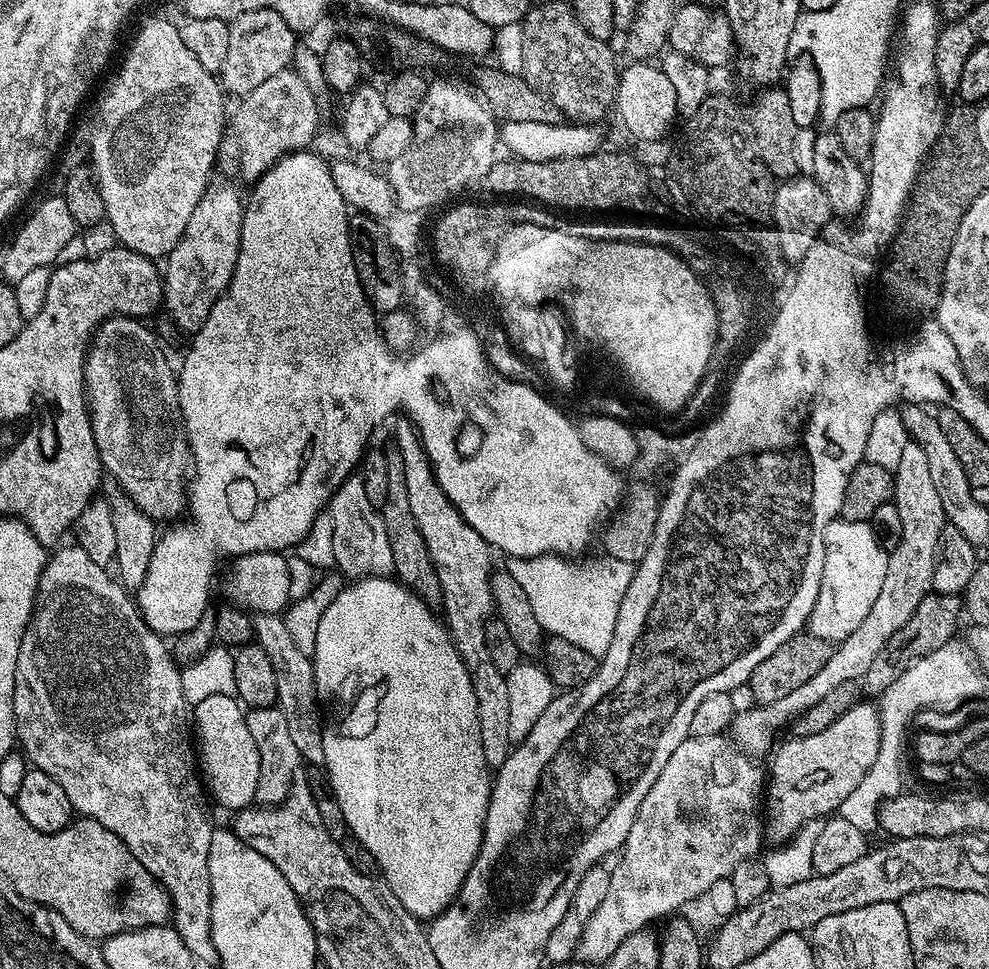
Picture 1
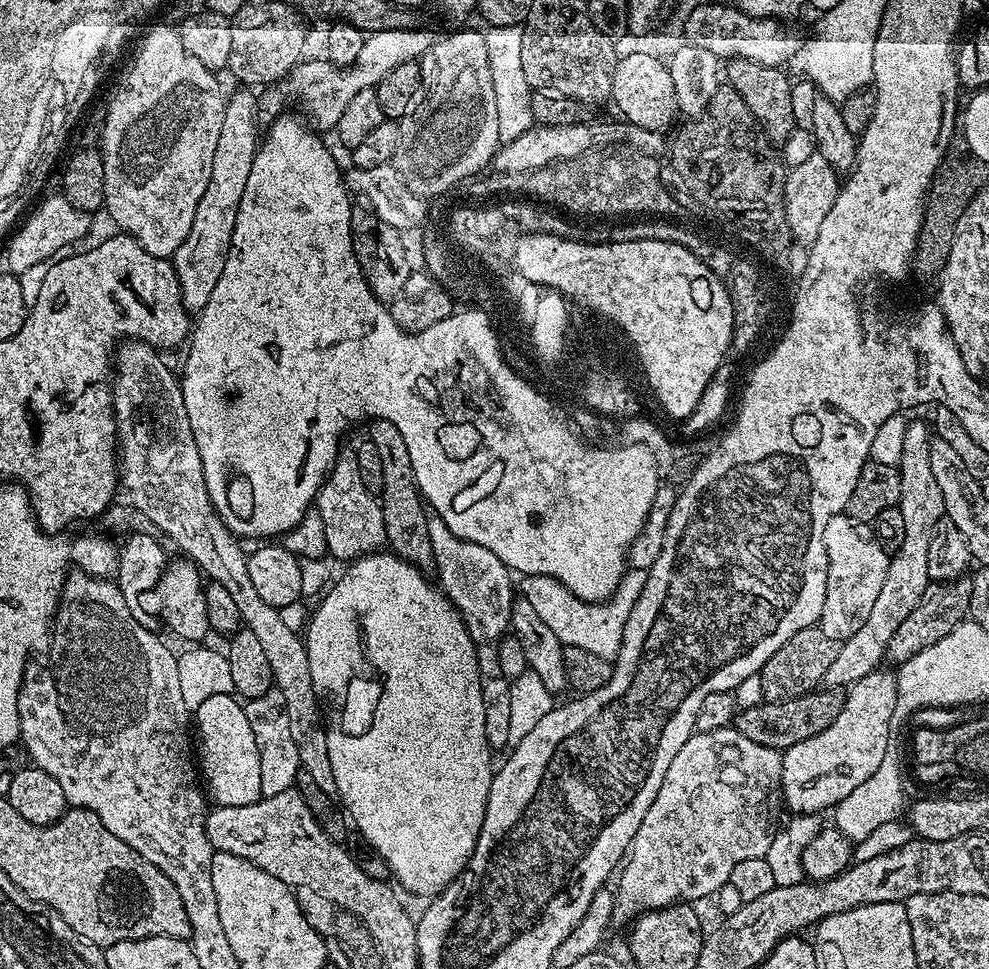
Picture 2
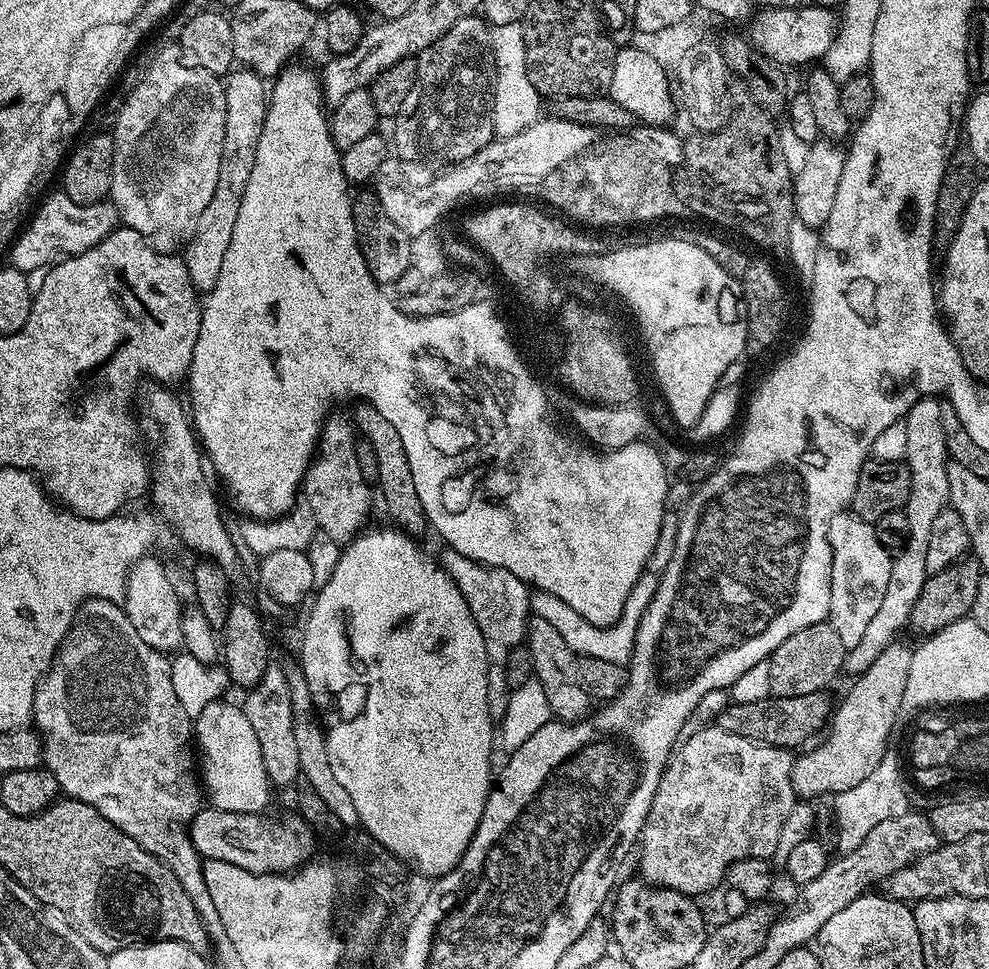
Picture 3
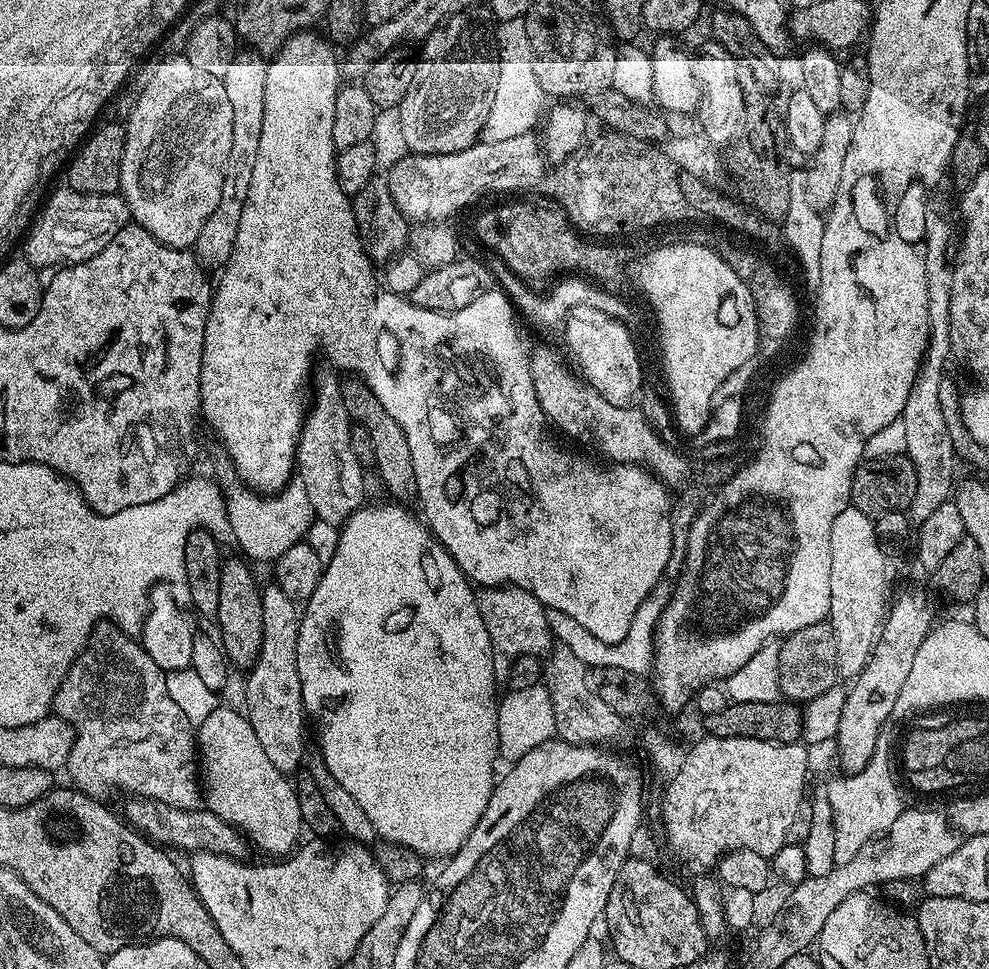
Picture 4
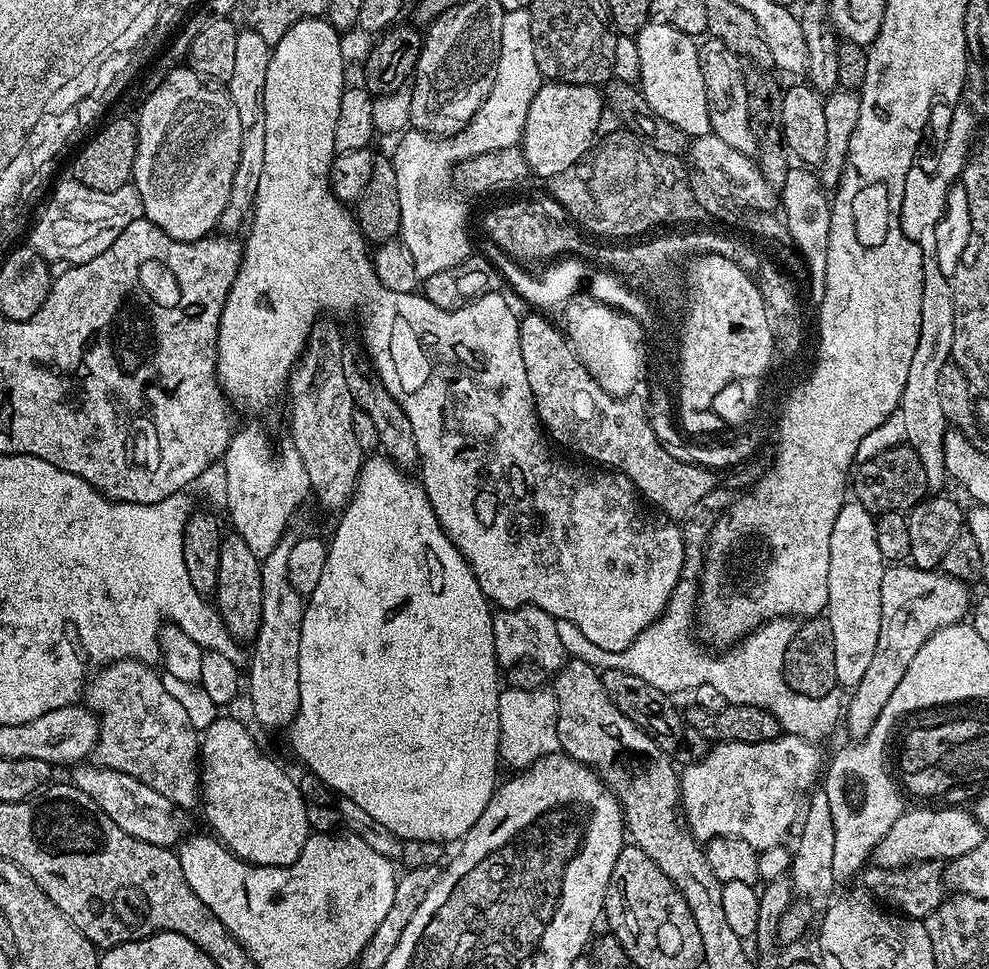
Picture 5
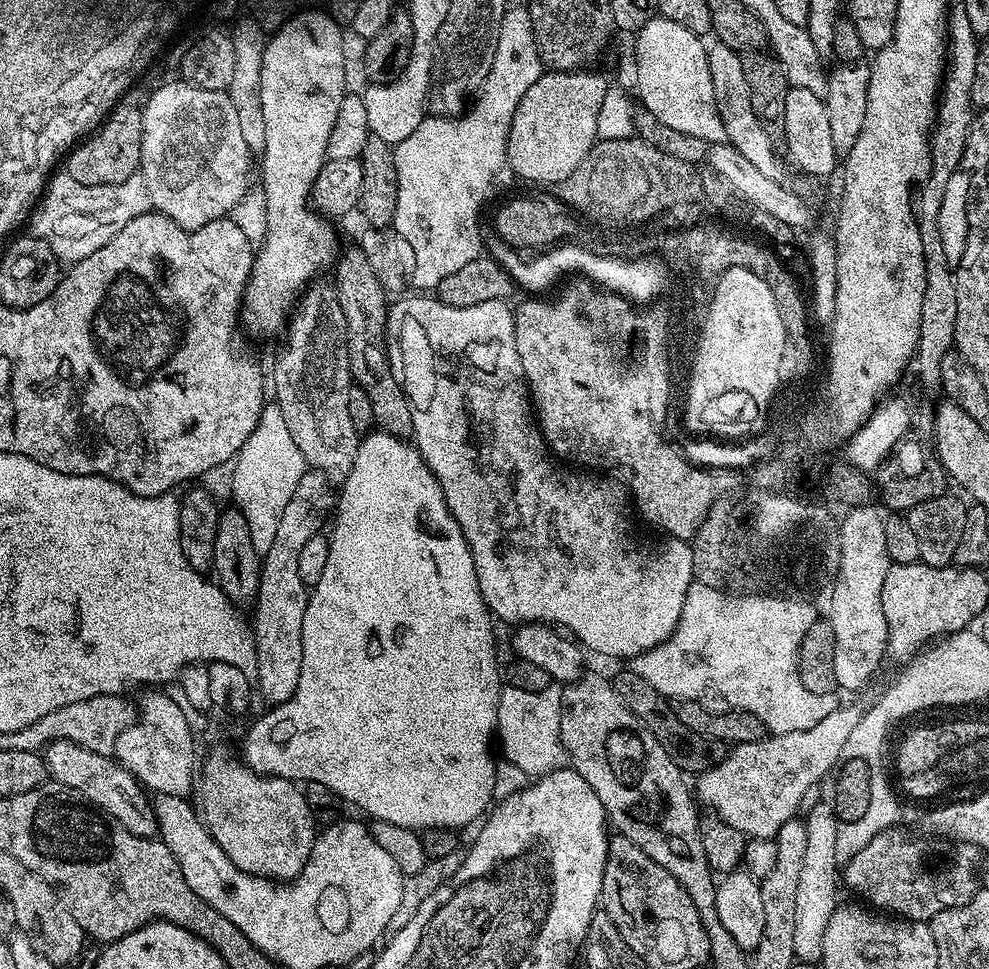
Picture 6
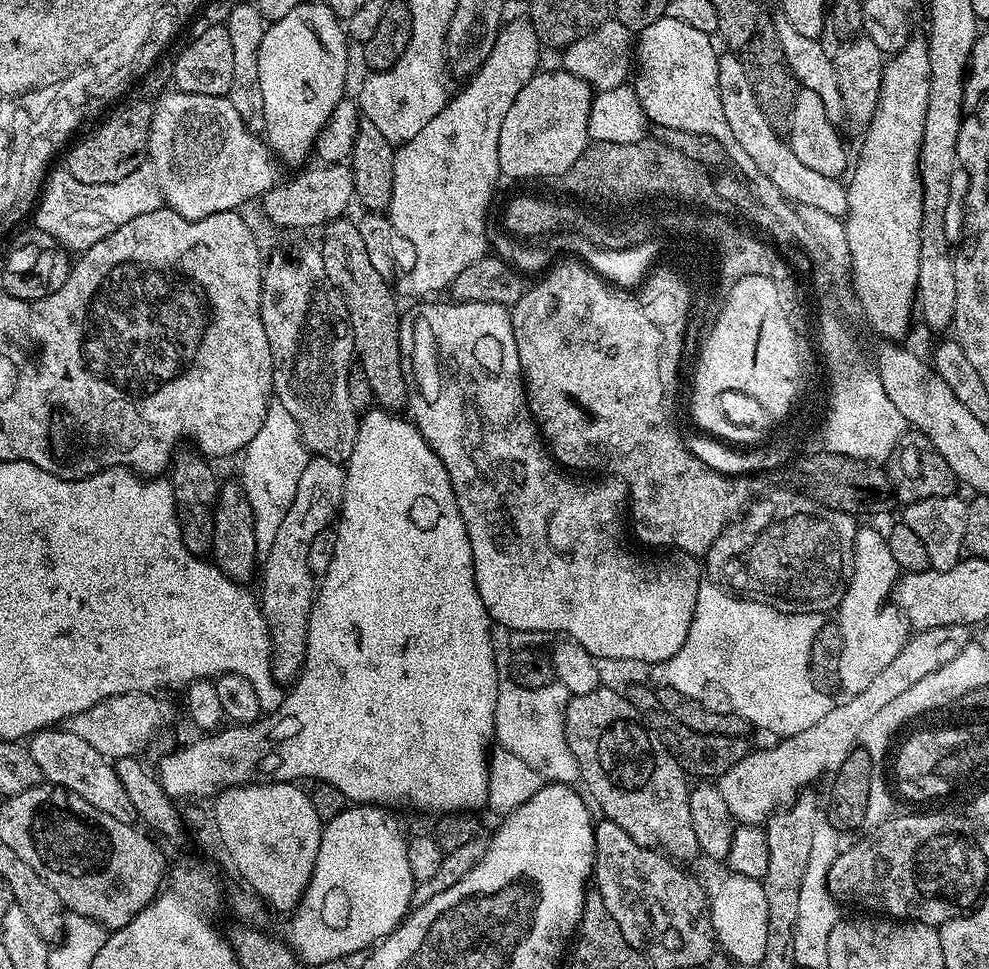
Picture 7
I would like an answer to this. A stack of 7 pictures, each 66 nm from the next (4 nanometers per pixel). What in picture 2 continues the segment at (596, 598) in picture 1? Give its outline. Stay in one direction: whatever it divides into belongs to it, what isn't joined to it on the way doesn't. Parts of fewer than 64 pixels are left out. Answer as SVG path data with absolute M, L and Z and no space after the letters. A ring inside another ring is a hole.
M629 567L624 577L612 593L610 600L604 603L580 600L573 592L566 590L564 584L558 583L549 576L525 576L519 581L518 588L522 591L522 598L534 606L534 611L554 634L558 634L564 645L579 646L581 650L590 650L598 658L609 662L615 661L620 649L622 630L626 626L626 618L642 590L642 586L648 577L647 572Z

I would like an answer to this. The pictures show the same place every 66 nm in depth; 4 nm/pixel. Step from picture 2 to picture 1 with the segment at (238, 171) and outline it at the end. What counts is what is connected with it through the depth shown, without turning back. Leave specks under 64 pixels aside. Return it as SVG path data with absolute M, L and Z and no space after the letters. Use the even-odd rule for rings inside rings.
M213 183L194 206L190 222L178 246L170 250L162 264L163 307L168 307L172 320L187 334L195 334L206 322L214 302L228 289L240 253L240 231L245 201L232 184Z

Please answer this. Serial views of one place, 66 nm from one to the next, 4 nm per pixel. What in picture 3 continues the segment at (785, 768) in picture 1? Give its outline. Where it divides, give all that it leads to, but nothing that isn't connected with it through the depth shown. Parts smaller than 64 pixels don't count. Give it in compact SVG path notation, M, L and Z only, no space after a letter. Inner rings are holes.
M893 642L874 658L870 670L859 673L844 701L835 705L830 716L828 737L817 748L809 747L805 756L797 755L792 762L792 785L797 797L813 798L850 790L878 770L878 762L889 752L888 739L896 719L902 716L902 694L906 694L906 677L910 675L913 649Z

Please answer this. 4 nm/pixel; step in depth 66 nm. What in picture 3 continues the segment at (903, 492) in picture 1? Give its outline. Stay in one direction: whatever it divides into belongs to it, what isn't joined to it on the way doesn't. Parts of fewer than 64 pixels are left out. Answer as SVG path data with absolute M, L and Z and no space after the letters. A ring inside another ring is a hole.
M936 398L919 400L904 417L904 460L910 470L910 498L904 503L902 510L906 514L906 522L910 522L910 538L904 549L895 553L890 570L890 583L886 585L886 594L878 605L878 611L866 626L858 646L847 649L844 668L848 672L852 671L852 674L870 670L874 658L878 658L878 654L882 654L882 650L894 642L896 632L907 627L910 614L914 610L914 602L918 602L918 594L922 594L922 586L930 575L926 570L926 545L930 542L930 526L934 526L934 518L938 518L938 514L942 514L942 510L949 507L950 494L950 482L946 478L950 457L946 446L946 434L942 434L941 418L940 400Z

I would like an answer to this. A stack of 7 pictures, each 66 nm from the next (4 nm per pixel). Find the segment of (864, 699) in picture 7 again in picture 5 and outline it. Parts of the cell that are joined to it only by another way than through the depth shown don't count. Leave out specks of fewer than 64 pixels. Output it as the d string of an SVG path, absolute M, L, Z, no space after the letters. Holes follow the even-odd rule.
M781 734L777 740L762 742L716 742L701 760L683 765L680 777L680 807L682 819L692 835L701 842L718 836L729 836L750 842L761 853L770 846L784 844L784 835L797 823L799 802L809 795L822 772L820 752L811 740Z

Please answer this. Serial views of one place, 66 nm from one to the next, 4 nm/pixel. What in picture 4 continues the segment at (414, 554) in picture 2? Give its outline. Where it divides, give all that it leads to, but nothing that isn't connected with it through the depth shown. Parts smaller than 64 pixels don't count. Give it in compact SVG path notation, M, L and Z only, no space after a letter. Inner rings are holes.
M348 378L342 384L342 398L346 402L346 410L353 421L361 424L370 434L370 442L374 446L374 471L396 502L415 501L418 496L418 481L414 474L414 458L410 454L410 442L406 442L406 434L402 434L402 426L390 418L390 414L382 407L382 402L374 398L374 394L359 378Z

